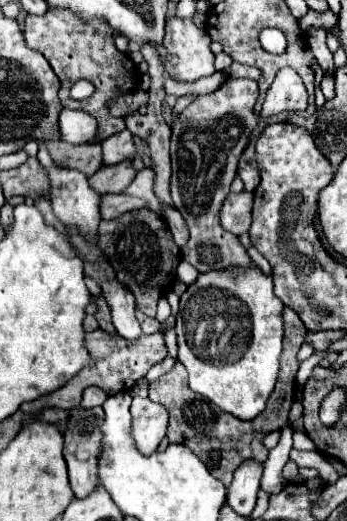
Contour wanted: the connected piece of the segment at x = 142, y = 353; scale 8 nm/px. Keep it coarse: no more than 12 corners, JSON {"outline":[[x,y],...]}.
{"outline":[[165,327],[129,343],[85,335],[91,365],[61,389],[21,405],[73,409],[85,387],[129,391],[167,355]]}

